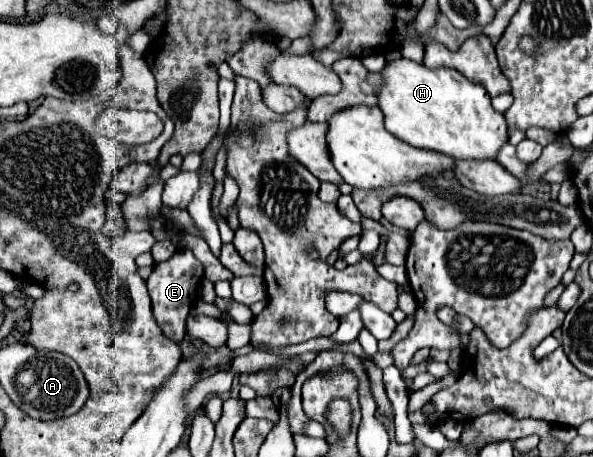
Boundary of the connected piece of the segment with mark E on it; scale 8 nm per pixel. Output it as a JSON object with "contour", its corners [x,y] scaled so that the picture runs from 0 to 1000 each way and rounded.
{"contour":[[[302,547],[285,569],[261,578],[255,604],[248,608],[248,635],[255,648],[261,700],[268,705],[275,731],[298,748],[305,748],[312,735],[312,696],[336,650],[342,597],[339,573],[319,547]]]}

